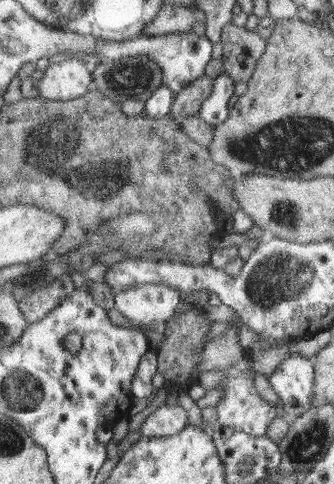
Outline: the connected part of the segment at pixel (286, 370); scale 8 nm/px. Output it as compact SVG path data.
M289 353L269 379L279 396L283 416L292 421L310 411L316 380L315 367L308 357Z

